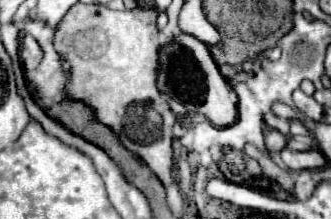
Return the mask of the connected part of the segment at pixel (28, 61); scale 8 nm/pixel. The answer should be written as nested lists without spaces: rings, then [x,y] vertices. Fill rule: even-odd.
[[[26,35],[26,37],[22,39],[22,47],[20,47],[20,59],[22,59],[24,69],[26,69],[28,73],[34,71],[34,69],[40,65],[42,57],[44,57],[44,51],[42,51],[42,47],[38,45],[38,41],[36,41],[34,37]]]

